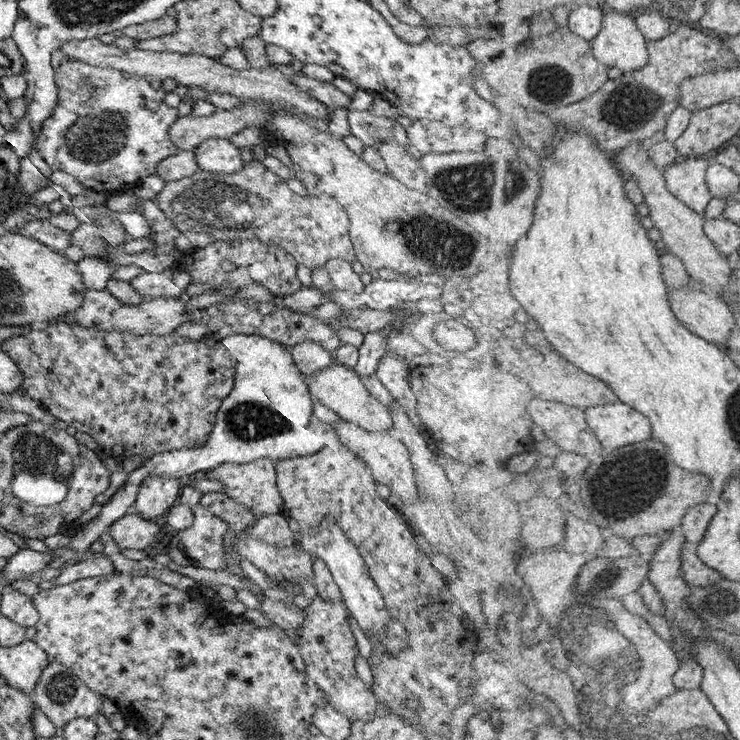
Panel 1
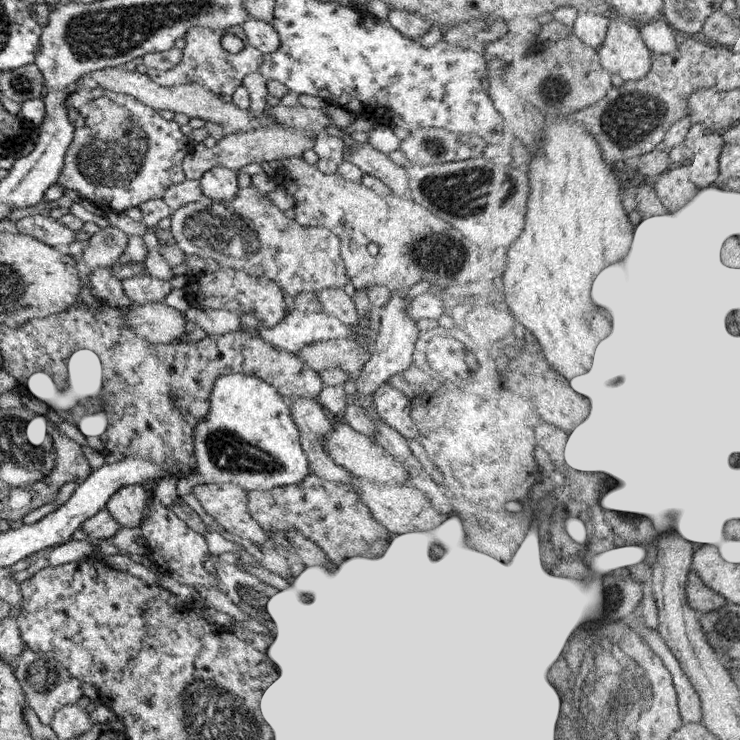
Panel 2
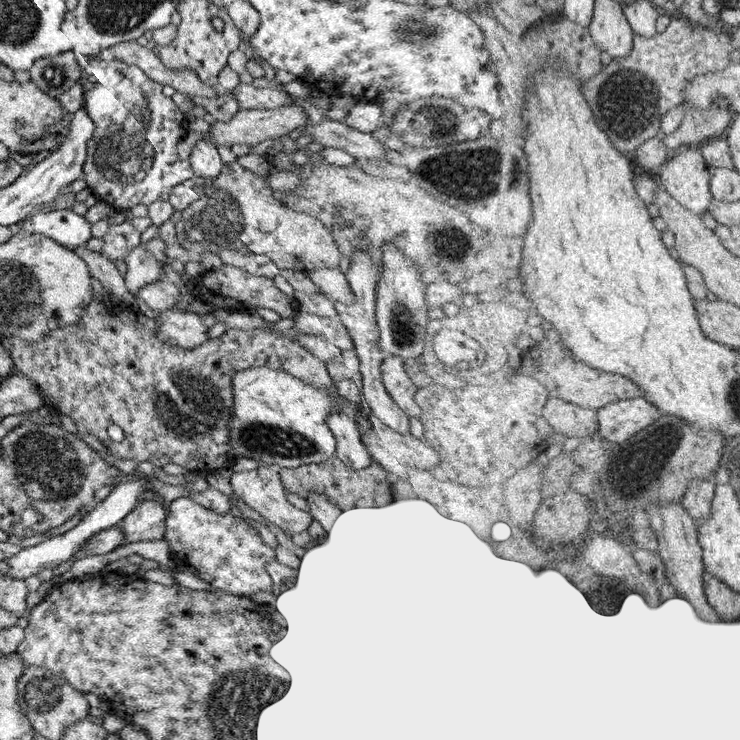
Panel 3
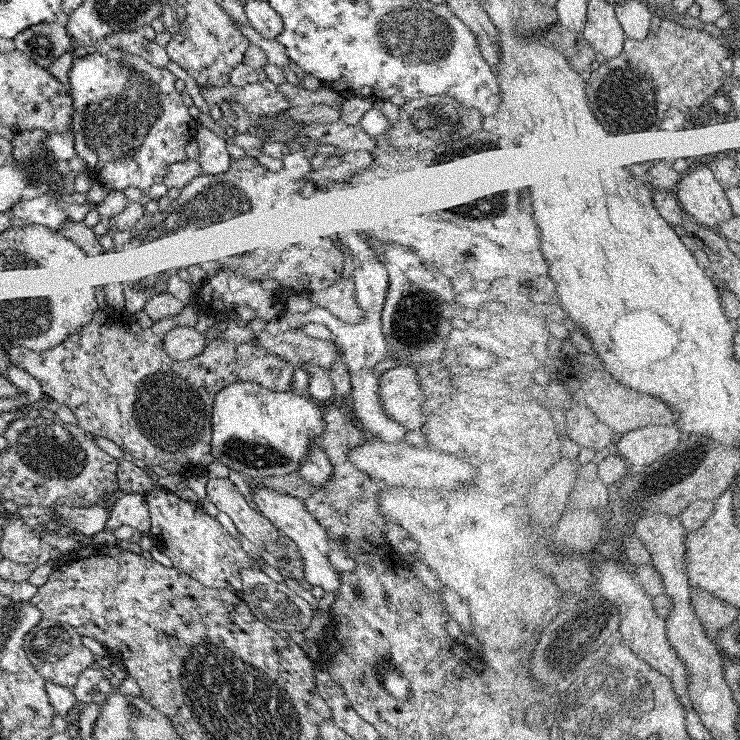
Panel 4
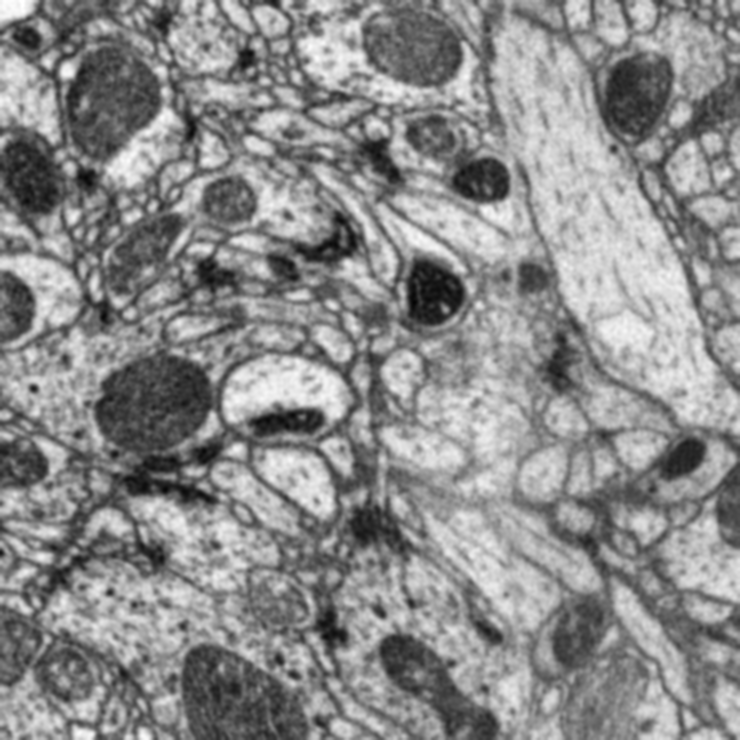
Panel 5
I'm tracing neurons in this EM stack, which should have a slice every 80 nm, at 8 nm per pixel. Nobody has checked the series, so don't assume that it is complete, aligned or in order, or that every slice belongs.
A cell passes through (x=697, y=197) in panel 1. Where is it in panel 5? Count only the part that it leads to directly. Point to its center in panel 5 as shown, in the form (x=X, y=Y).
(x=688, y=172)

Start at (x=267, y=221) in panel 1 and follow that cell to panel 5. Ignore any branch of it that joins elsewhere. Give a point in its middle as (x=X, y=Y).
(x=247, y=194)

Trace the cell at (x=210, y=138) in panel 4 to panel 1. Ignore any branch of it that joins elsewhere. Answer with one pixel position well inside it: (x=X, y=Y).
(x=217, y=156)

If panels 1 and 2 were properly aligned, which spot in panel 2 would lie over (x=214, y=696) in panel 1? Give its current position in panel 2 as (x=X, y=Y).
(x=182, y=692)

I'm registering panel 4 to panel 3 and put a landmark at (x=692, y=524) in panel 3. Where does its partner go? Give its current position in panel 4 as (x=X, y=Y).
(x=687, y=543)

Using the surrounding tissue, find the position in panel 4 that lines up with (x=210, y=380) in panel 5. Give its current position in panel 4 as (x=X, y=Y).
(x=209, y=402)

